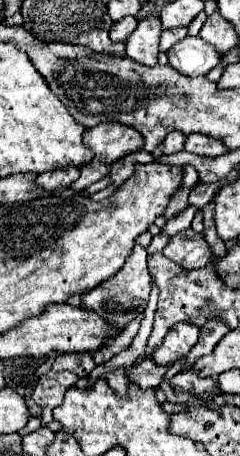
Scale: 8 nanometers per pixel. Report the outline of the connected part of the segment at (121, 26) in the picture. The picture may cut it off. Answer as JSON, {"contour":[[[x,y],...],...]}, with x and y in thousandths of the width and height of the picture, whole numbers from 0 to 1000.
{"contour":[[[529,35],[529,39],[513,39],[463,57],[454,79],[471,92],[521,92],[538,83],[538,75],[563,66],[563,57],[571,57],[571,39]]]}

